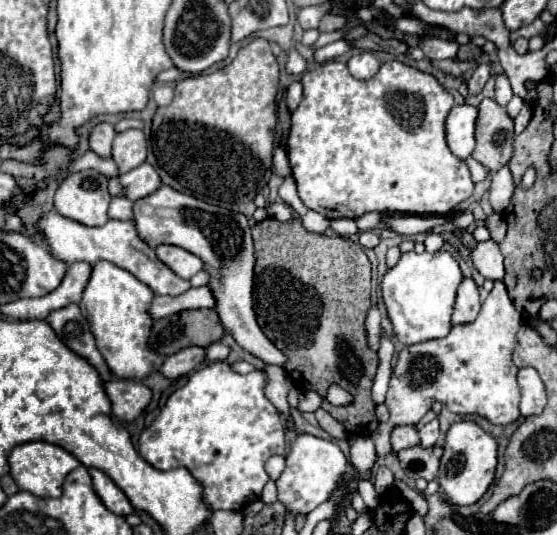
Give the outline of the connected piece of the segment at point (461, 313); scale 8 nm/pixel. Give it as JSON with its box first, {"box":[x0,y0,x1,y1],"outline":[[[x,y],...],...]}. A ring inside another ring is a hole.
{"box":[451,278,481,324],"outline":[[[465,278],[457,290],[455,312],[453,312],[451,324],[469,324],[479,314],[479,308],[481,308],[481,302],[479,302],[477,284],[471,278]]]}

